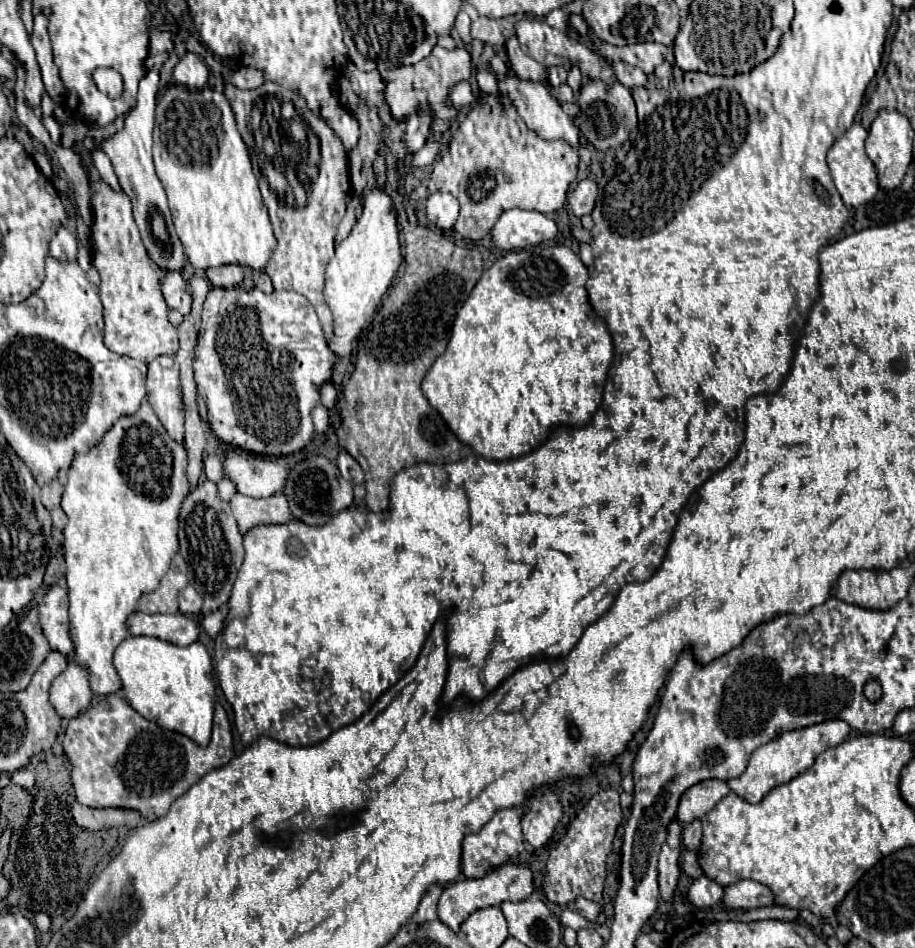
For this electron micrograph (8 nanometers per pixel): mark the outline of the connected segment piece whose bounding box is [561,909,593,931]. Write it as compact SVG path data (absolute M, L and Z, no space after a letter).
M569 909L563 913L561 923L563 923L565 927L575 929L575 931L579 931L579 929L587 929L587 927L593 927L593 925L591 925L583 915L579 915L577 911L569 911Z

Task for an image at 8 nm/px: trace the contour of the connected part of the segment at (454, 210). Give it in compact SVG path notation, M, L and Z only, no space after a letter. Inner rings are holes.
M431 193L427 199L427 217L435 227L443 231L453 229L459 217L459 201L451 193Z

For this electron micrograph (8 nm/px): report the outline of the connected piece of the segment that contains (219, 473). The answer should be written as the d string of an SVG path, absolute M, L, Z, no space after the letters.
M205 455L205 477L213 483L217 483L221 477L223 477L223 465L219 463L219 457L217 455Z

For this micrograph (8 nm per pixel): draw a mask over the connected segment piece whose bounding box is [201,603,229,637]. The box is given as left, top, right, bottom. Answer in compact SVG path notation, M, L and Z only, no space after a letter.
M221 605L217 611L209 613L205 619L203 619L203 629L207 631L209 637L217 637L217 633L223 629L223 623L225 623L225 617L227 617L227 611L229 611L229 605Z

